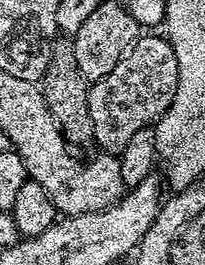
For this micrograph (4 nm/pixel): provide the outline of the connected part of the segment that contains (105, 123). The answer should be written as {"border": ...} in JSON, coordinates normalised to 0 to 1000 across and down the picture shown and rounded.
{"border":[[[732,121],[683,136],[566,242],[546,272],[454,313],[434,347],[434,419],[459,475],[463,547],[522,581],[595,581],[659,502],[746,479],[834,400],[873,309],[873,245],[824,140],[766,143]]]}

